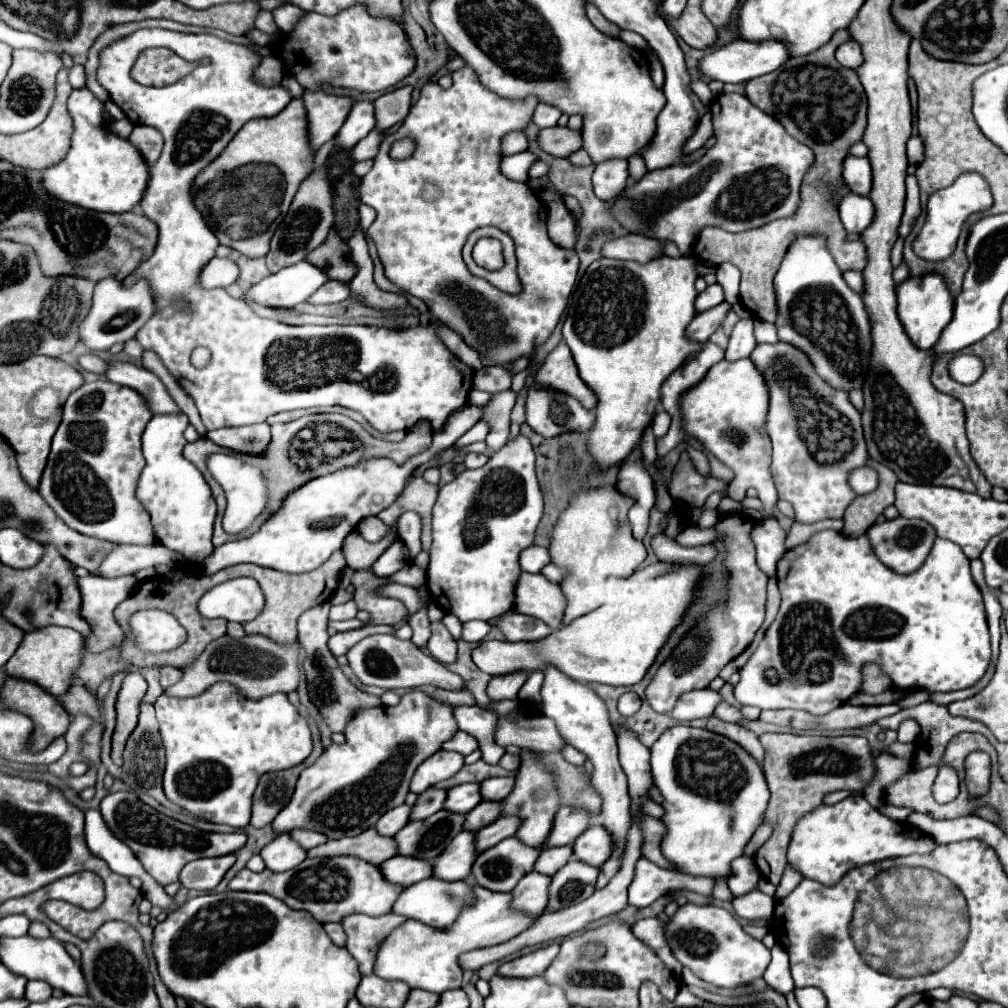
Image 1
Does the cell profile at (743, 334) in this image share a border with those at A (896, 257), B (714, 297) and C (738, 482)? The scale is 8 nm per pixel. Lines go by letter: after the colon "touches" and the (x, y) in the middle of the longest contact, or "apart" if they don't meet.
A: apart
B: apart
C: touches (735, 360)

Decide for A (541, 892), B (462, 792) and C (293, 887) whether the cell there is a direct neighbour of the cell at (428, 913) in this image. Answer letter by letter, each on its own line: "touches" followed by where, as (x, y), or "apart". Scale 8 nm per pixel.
A: apart
B: apart
C: touches (395, 900)

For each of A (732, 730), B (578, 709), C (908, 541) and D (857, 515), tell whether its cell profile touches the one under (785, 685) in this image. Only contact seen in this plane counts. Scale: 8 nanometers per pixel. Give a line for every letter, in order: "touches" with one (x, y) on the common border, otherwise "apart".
A: apart
B: apart
C: touches (890, 568)
D: touches (850, 537)

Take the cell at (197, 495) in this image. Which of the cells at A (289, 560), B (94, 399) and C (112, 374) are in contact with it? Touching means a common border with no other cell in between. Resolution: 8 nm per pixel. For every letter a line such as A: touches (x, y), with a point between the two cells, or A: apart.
A: touches (208, 556)
B: touches (139, 477)
C: touches (166, 413)

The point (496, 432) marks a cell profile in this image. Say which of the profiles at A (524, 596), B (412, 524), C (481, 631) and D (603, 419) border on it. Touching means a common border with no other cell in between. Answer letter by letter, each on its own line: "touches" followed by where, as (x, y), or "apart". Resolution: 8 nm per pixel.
A: apart
B: apart
C: apart
D: apart

